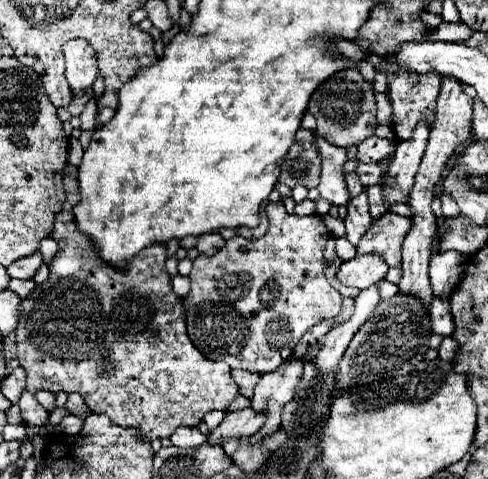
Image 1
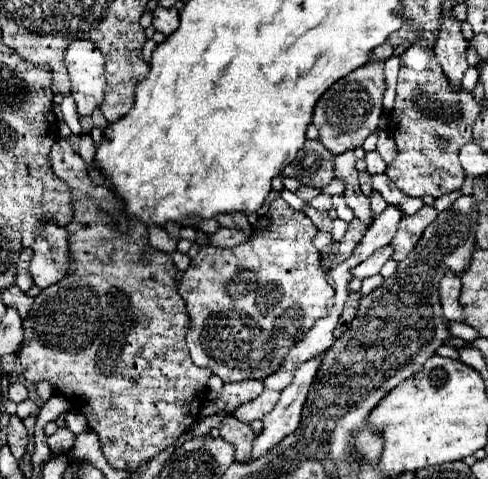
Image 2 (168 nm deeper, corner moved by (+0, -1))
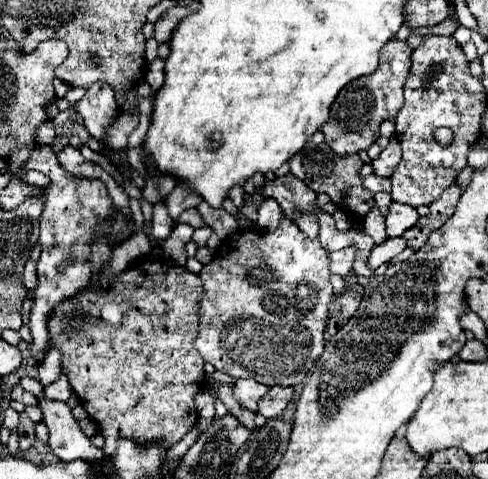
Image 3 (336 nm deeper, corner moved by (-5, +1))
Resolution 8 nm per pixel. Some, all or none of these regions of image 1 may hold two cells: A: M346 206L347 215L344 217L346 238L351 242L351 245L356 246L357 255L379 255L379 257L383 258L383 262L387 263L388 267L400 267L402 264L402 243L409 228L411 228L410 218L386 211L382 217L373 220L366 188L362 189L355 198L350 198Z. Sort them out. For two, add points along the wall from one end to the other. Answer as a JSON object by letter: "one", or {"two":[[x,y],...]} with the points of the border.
{"A":{"two":[[374,220],[362,234],[356,246]]}}

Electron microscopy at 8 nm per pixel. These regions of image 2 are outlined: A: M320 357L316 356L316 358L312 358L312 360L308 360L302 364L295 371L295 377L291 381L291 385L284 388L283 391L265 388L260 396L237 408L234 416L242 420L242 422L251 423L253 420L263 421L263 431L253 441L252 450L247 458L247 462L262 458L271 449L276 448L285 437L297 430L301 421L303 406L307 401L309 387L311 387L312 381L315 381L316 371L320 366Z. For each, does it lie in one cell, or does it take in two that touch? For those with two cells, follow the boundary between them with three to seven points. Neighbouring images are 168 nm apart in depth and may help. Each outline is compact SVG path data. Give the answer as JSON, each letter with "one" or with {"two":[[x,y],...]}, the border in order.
{"A":{"two":[[281,391],[274,406],[262,419]]}}

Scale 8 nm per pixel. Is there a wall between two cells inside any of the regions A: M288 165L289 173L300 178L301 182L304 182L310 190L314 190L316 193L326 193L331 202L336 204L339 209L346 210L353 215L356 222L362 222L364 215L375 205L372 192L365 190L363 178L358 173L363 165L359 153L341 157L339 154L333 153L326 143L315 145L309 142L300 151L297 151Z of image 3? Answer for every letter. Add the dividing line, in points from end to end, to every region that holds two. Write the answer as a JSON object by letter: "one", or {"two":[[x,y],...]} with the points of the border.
{"A":"one"}

